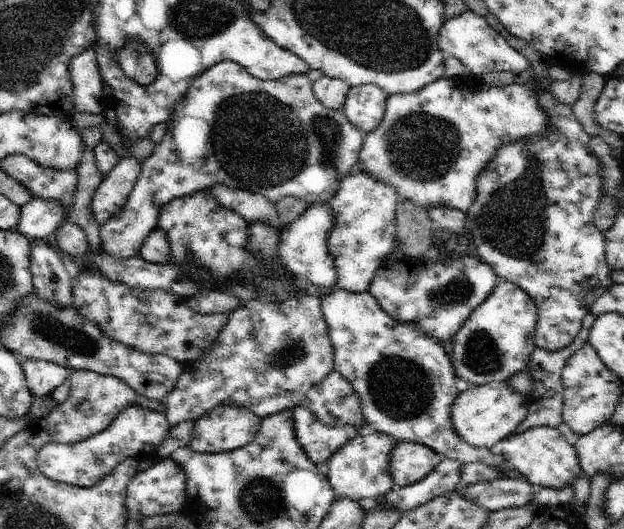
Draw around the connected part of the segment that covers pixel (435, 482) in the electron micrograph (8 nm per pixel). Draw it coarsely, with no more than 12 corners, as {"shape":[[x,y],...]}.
{"shape":[[446,458],[422,481],[394,487],[381,508],[403,513],[458,489],[464,463]]}

